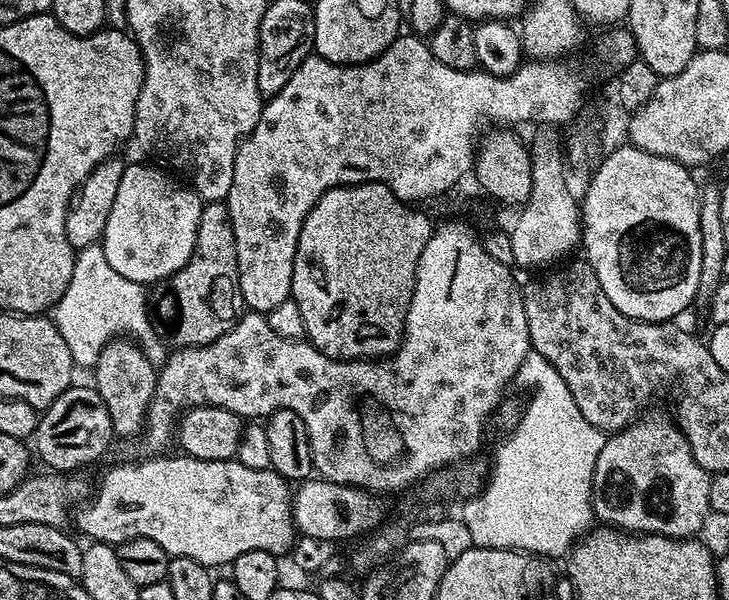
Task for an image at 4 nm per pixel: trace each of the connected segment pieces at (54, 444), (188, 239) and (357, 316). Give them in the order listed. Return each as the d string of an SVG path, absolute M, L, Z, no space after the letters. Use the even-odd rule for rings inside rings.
M73 386L67 388L65 392L53 402L53 404L39 413L36 421L36 431L34 433L34 452L40 455L40 460L45 464L45 469L56 474L72 474L75 468L84 468L87 464L92 464L108 448L108 443L114 440L112 423L110 422L110 410L106 410L106 402L96 393L95 387L79 388Z
M131 163L125 167L122 182L118 182L118 194L114 197L114 206L110 206L110 218L106 221L102 241L106 262L110 262L110 266L114 266L118 274L122 274L122 278L130 278L145 286L151 286L155 280L167 281L175 272L182 270L182 266L186 266L194 250L194 242L198 234L198 218L202 207L200 197L192 191L191 187L173 178L163 167L160 168Z
M354 184L332 188L329 192L323 192L318 202L306 214L304 225L298 238L298 246L294 254L294 274L292 275L292 294L290 299L302 310L302 322L304 323L304 336L309 344L314 345L322 354L326 354L332 360L371 360L391 356L404 337L404 323L408 307L414 294L416 285L416 267L420 261L422 250L426 242L430 242L434 231L434 224L428 221L424 212L415 212L415 207L409 206L405 201L393 194L385 184Z

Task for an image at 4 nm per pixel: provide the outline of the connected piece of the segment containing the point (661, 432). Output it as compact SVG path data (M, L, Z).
M641 415L632 421L621 432L613 432L607 437L598 454L598 462L594 462L594 474L592 475L592 514L601 525L610 528L619 528L625 534L651 534L654 536L675 536L677 538L692 538L697 535L696 531L704 524L704 519L710 516L708 503L710 502L710 482L712 476L702 467L699 459L690 450L686 438L680 432L679 427L671 419L664 416Z

